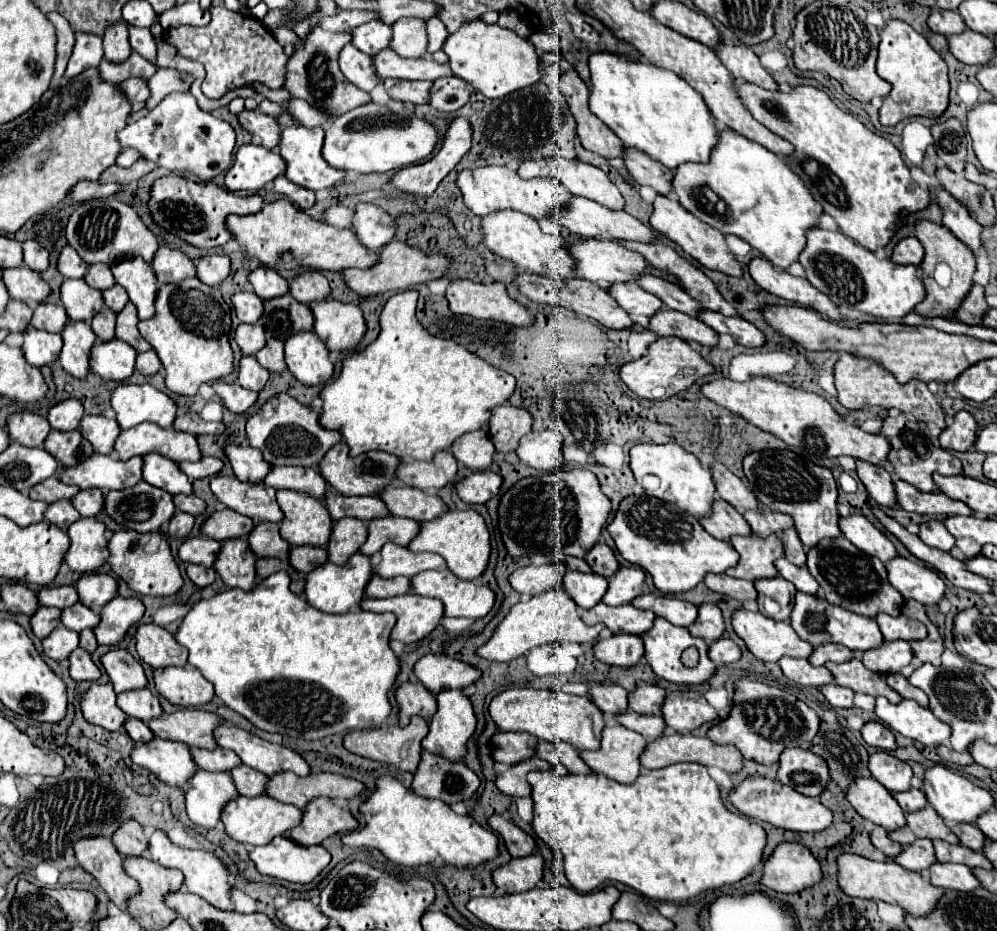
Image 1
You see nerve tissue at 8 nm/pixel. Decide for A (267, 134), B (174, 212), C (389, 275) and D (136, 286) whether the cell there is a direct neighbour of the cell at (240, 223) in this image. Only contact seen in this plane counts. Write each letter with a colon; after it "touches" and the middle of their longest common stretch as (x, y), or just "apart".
A: apart
B: touches (239, 215)
C: touches (360, 267)
D: apart

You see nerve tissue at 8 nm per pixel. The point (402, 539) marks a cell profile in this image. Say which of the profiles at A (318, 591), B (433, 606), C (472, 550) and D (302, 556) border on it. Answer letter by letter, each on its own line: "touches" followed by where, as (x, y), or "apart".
A: touches (364, 554)
B: apart
C: touches (416, 535)
D: apart

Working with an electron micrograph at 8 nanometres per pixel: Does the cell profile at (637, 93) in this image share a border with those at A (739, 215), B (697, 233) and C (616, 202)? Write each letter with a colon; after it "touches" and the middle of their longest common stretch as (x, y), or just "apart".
A: touches (701, 162)
B: apart
C: apart

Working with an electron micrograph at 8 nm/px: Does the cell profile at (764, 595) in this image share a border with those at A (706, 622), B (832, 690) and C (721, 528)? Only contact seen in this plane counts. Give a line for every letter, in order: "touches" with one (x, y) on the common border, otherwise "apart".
A: apart
B: apart
C: apart

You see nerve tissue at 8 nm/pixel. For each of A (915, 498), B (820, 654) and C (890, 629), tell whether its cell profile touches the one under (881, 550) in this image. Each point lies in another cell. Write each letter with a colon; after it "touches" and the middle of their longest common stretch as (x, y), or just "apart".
A: apart
B: apart
C: apart

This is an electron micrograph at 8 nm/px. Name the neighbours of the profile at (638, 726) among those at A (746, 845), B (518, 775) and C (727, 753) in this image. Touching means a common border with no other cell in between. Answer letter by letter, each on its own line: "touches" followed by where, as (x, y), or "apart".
A: apart
B: apart
C: touches (661, 736)

